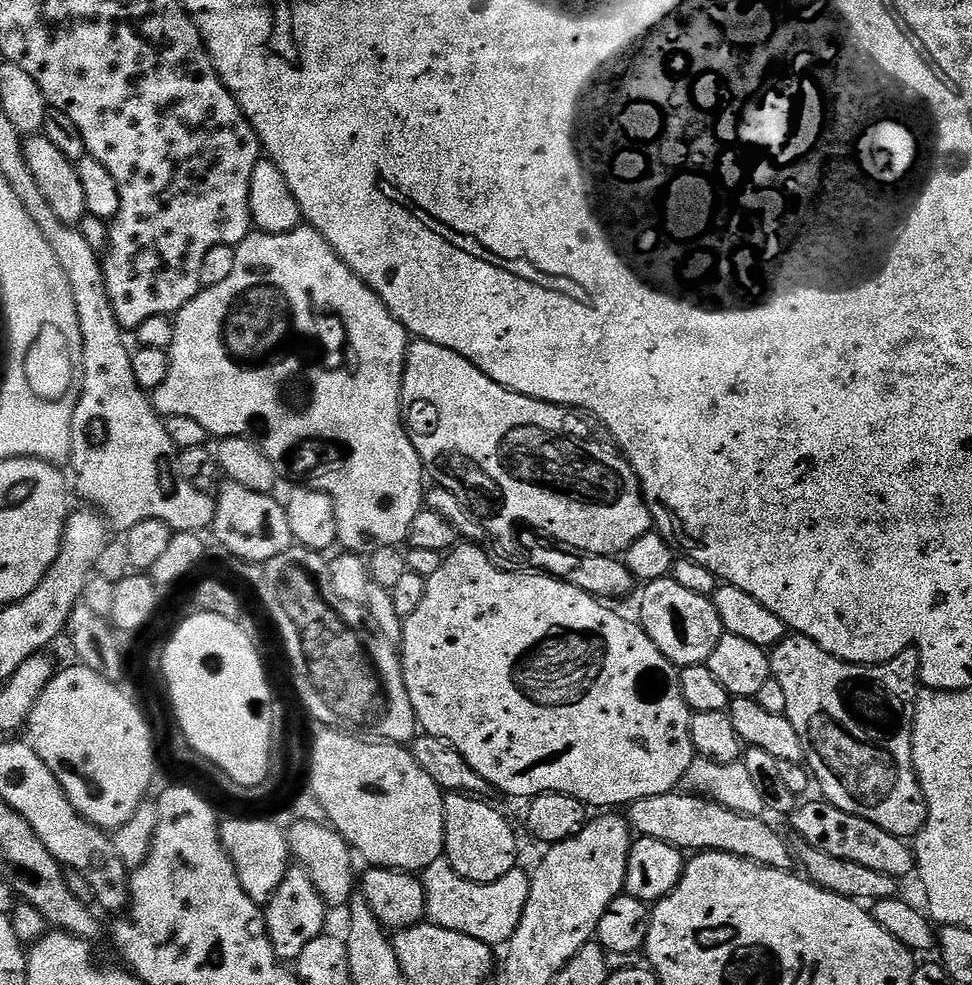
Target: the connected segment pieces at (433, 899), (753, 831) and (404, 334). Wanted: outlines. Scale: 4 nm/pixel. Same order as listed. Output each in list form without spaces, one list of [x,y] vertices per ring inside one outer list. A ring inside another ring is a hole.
[[[441,858],[430,862],[430,866],[424,868],[422,883],[426,894],[424,915],[427,923],[437,924],[446,930],[458,930],[458,934],[470,934],[470,938],[478,938],[478,942],[504,946],[511,940],[514,930],[518,930],[518,922],[522,922],[522,910],[526,910],[526,898],[530,898],[532,878],[527,871],[523,872],[523,867],[517,866],[510,870],[510,874],[506,874],[506,878],[498,878],[498,882],[479,884],[459,876],[454,866],[450,866],[446,858]]]
[[[677,790],[658,794],[654,798],[642,798],[627,805],[626,819],[633,833],[666,842],[692,854],[705,850],[725,852],[783,872],[789,871],[793,867],[791,864],[794,864],[793,849],[792,852],[788,849],[787,842],[767,824],[767,819],[736,813],[703,795]]]
[[[301,226],[290,230],[286,234],[270,234],[269,232],[261,232],[253,230],[248,233],[248,237],[241,244],[235,245],[234,254],[234,270],[230,273],[230,278],[216,286],[210,286],[200,291],[193,300],[188,301],[188,305],[175,313],[174,323],[174,342],[168,352],[170,358],[170,374],[166,374],[166,382],[162,386],[158,386],[156,391],[151,393],[150,399],[152,407],[157,416],[167,418],[177,416],[178,418],[194,418],[194,422],[198,422],[202,426],[206,426],[209,437],[223,438],[225,436],[246,436],[253,440],[259,448],[266,454],[266,458],[270,458],[270,462],[274,462],[277,477],[293,480],[291,483],[296,486],[305,488],[313,488],[319,492],[325,492],[334,502],[334,514],[338,518],[338,534],[336,539],[339,547],[345,553],[368,554],[377,548],[394,548],[403,545],[410,534],[410,526],[414,526],[414,518],[418,518],[418,514],[426,504],[426,483],[424,484],[424,476],[426,480],[426,469],[424,463],[420,461],[420,455],[414,445],[412,439],[408,436],[405,417],[402,415],[402,405],[400,395],[402,394],[402,386],[404,385],[404,367],[406,366],[406,358],[408,357],[408,346],[410,343],[410,333],[407,328],[402,326],[402,322],[398,322],[398,318],[394,318],[394,314],[382,302],[382,298],[372,288],[369,288],[356,273],[350,270],[350,266],[340,255],[331,248],[326,242],[326,238],[322,238],[322,234],[318,234],[316,229],[311,226]]]

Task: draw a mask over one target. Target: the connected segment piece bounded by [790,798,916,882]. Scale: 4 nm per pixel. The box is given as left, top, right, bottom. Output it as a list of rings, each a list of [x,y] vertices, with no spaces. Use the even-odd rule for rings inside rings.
[[[823,798],[815,799],[809,804],[801,803],[790,816],[792,828],[801,836],[799,839],[803,843],[822,854],[842,858],[846,862],[858,862],[858,866],[893,876],[897,882],[916,872],[916,853],[907,839],[882,830],[882,826],[874,826],[874,822],[866,822],[866,818],[858,818],[858,814],[846,814],[846,810],[838,810]]]

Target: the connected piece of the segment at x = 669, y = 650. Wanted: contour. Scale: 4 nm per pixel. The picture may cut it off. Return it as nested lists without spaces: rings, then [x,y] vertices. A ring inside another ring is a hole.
[[[672,577],[651,580],[643,588],[638,620],[662,654],[678,668],[707,663],[724,635],[721,616],[711,599],[683,589]]]

